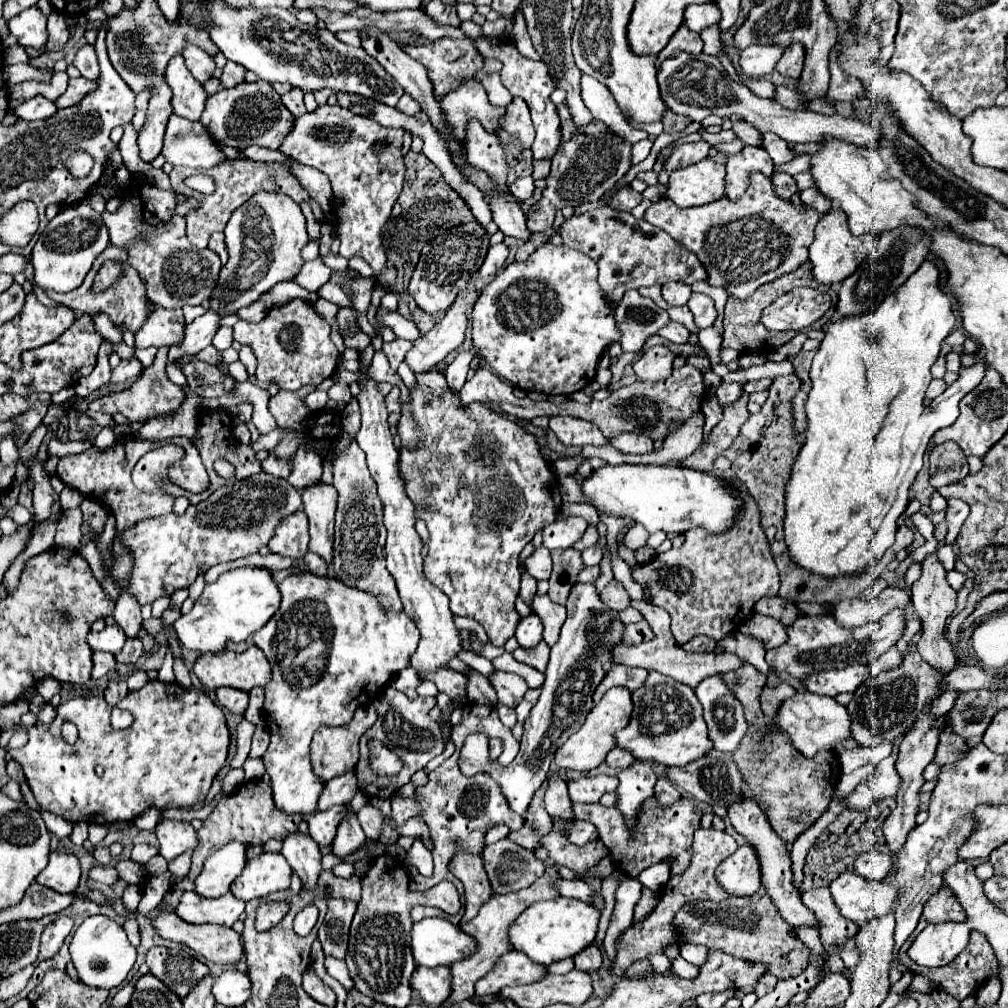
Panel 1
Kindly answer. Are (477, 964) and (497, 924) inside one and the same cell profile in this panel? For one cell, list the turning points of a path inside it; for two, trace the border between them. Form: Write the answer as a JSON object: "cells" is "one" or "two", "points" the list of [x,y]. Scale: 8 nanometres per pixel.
{"cells":"one","points":[[489,945]]}

